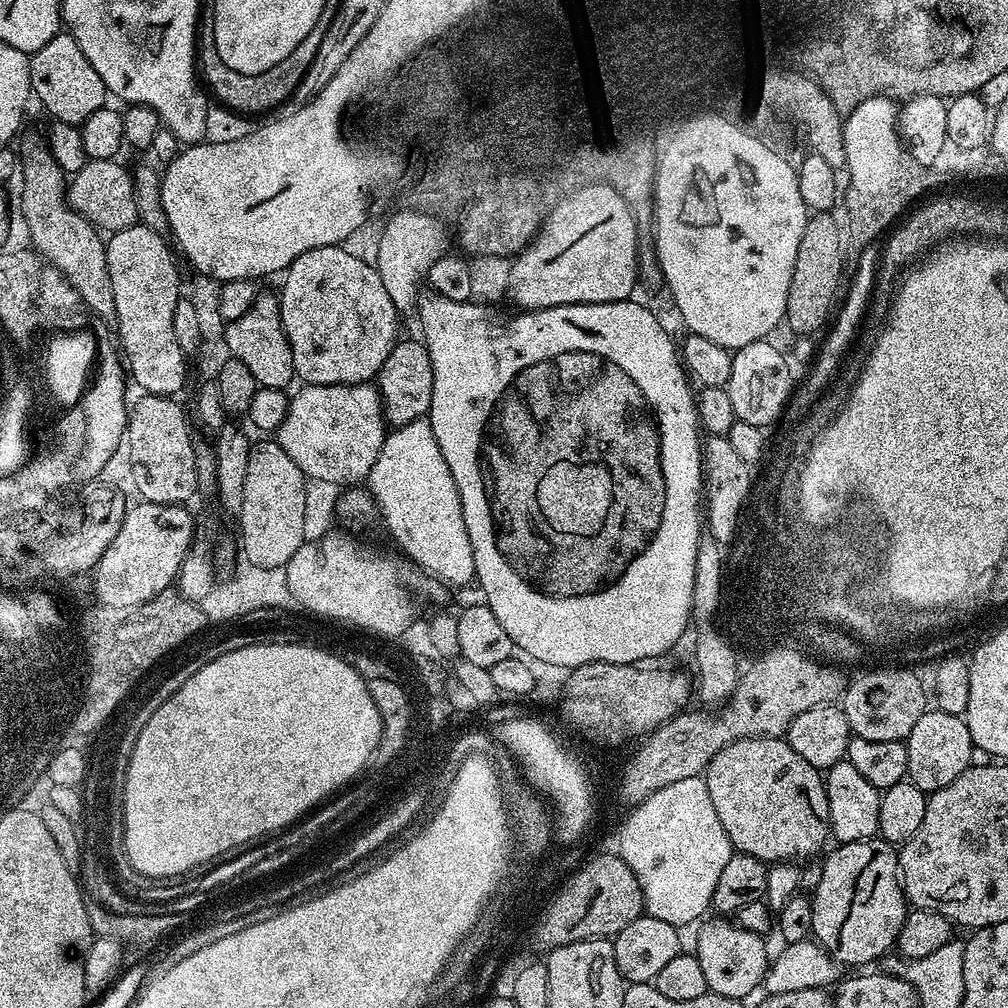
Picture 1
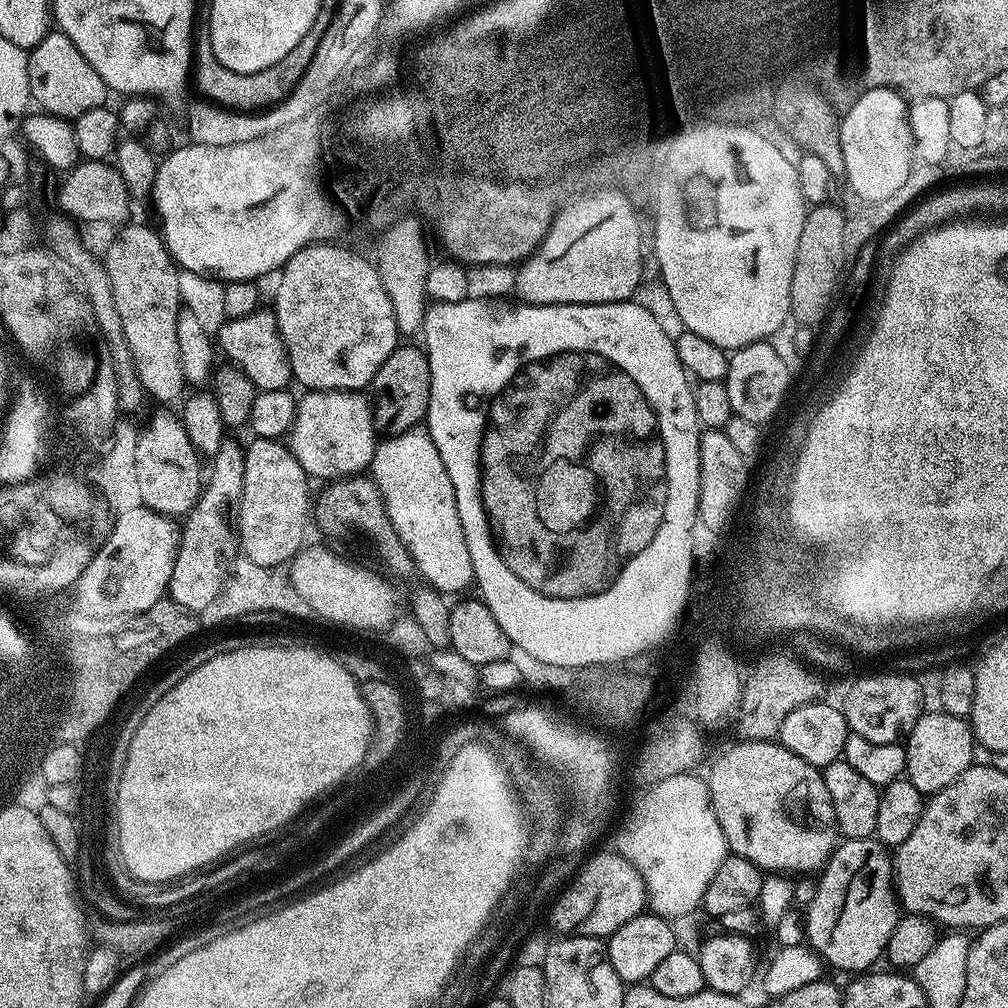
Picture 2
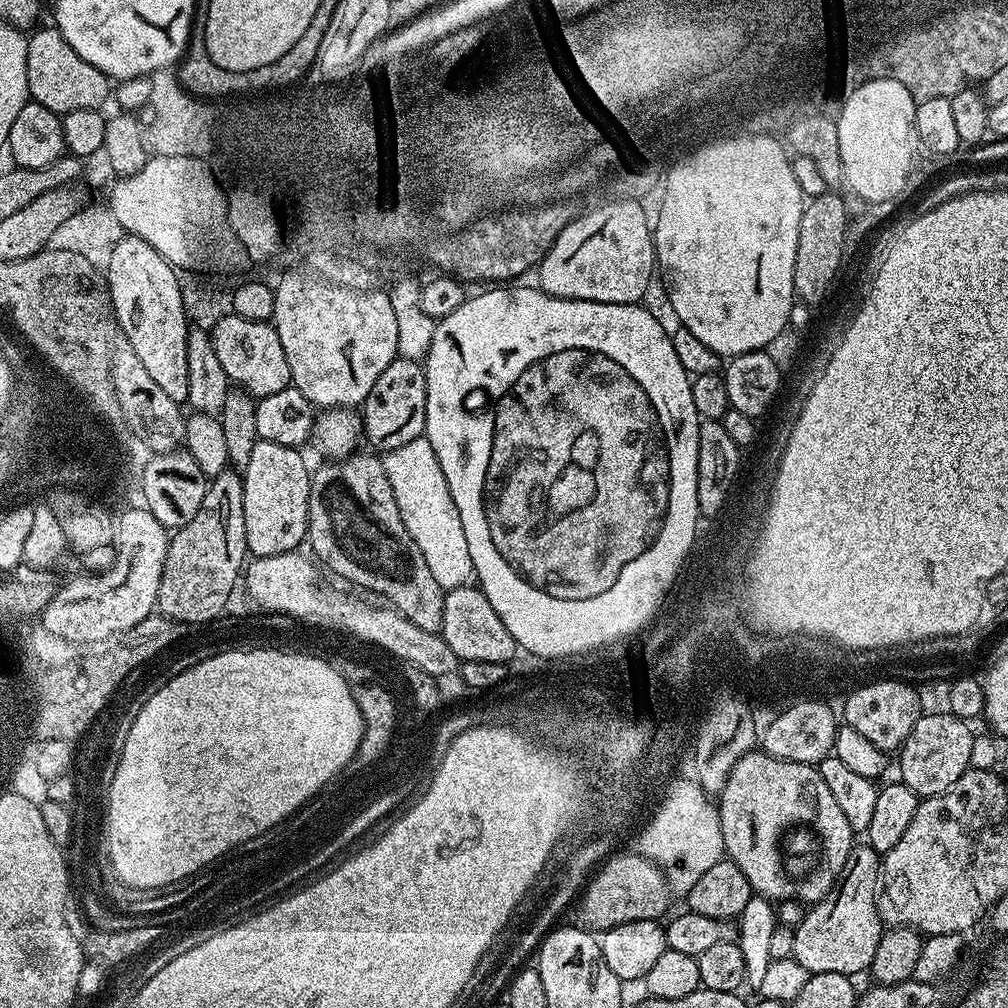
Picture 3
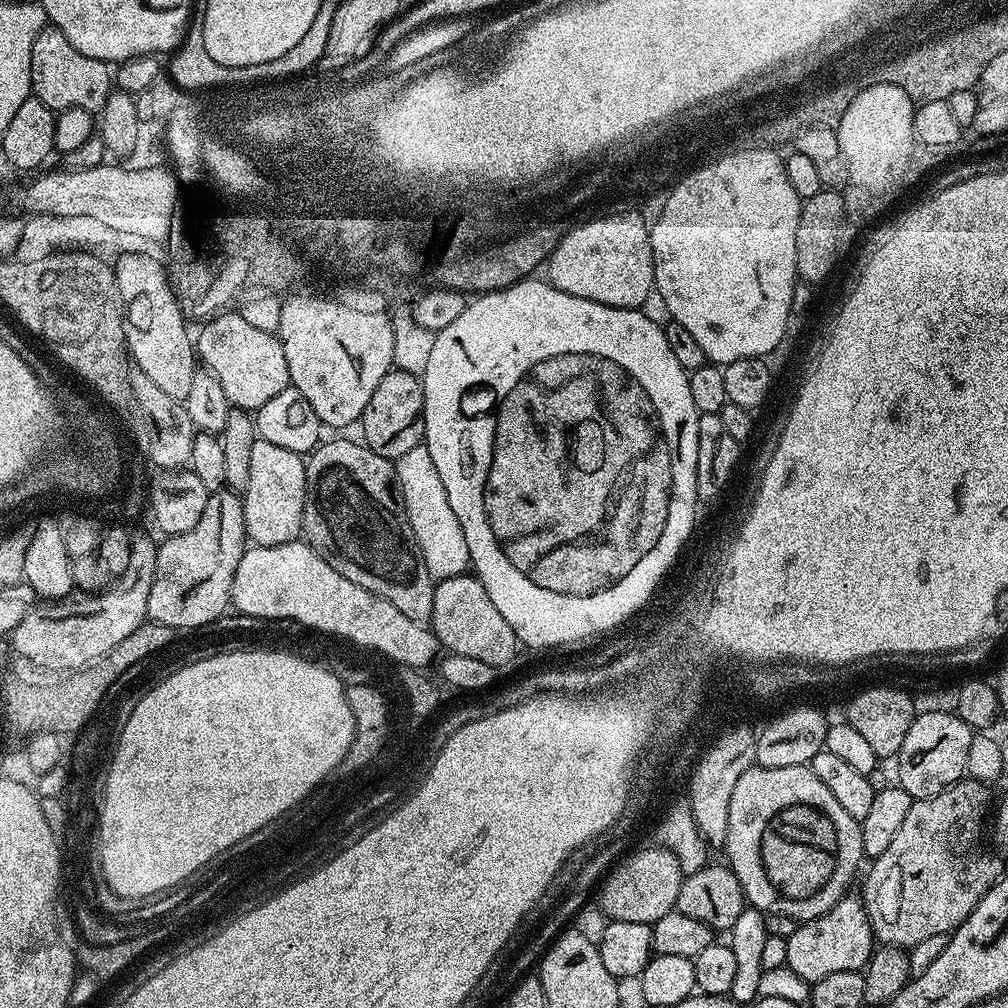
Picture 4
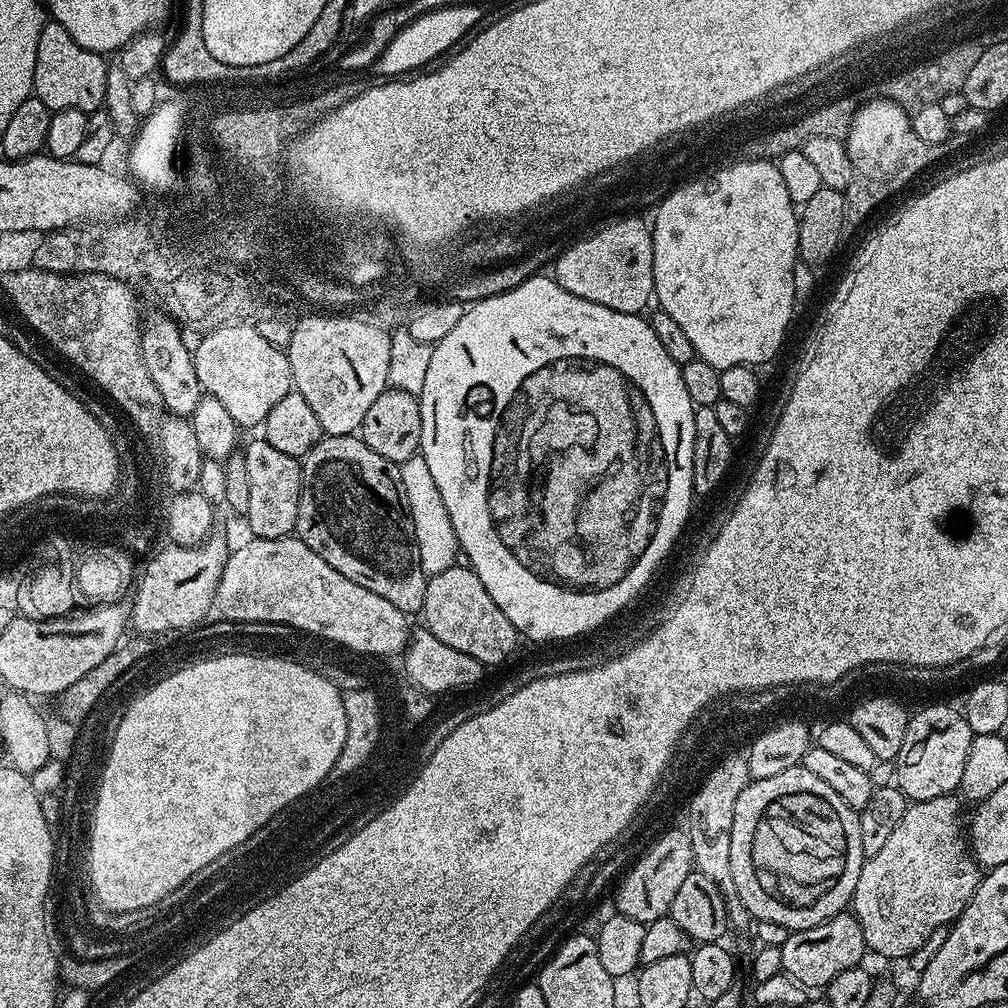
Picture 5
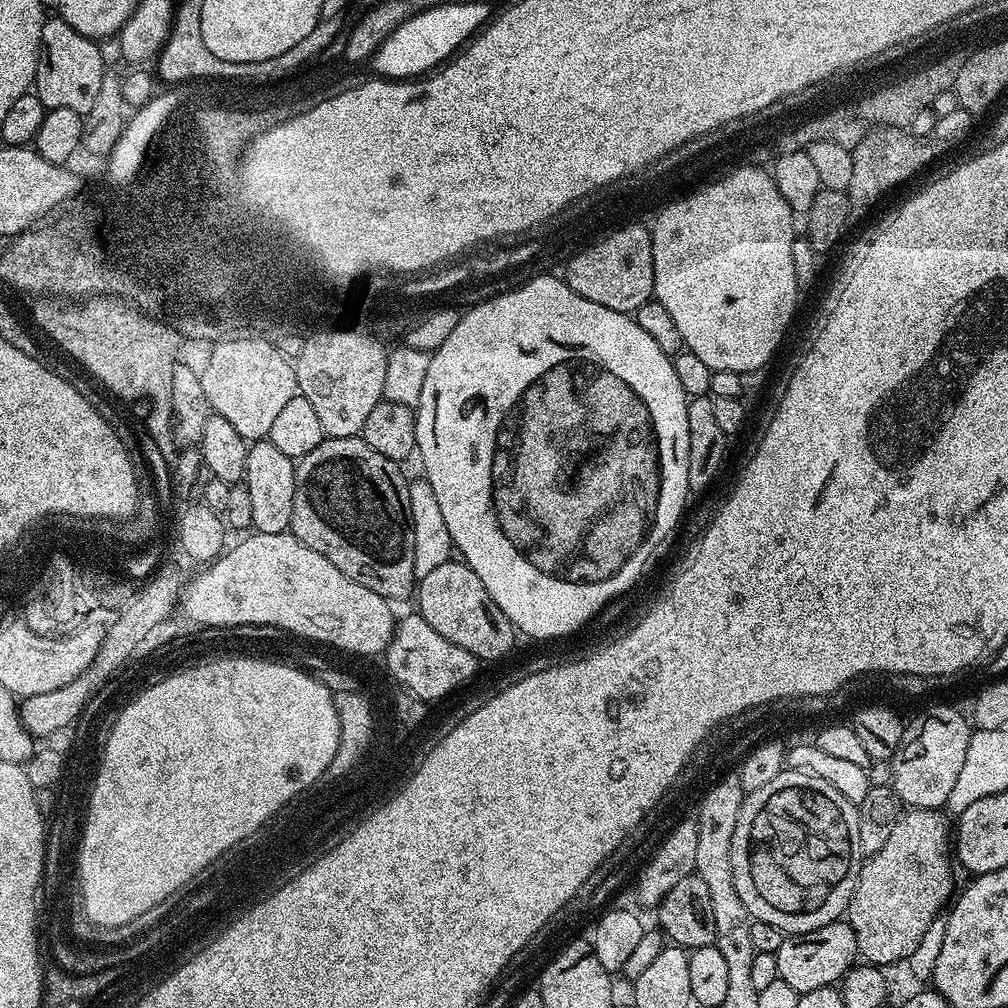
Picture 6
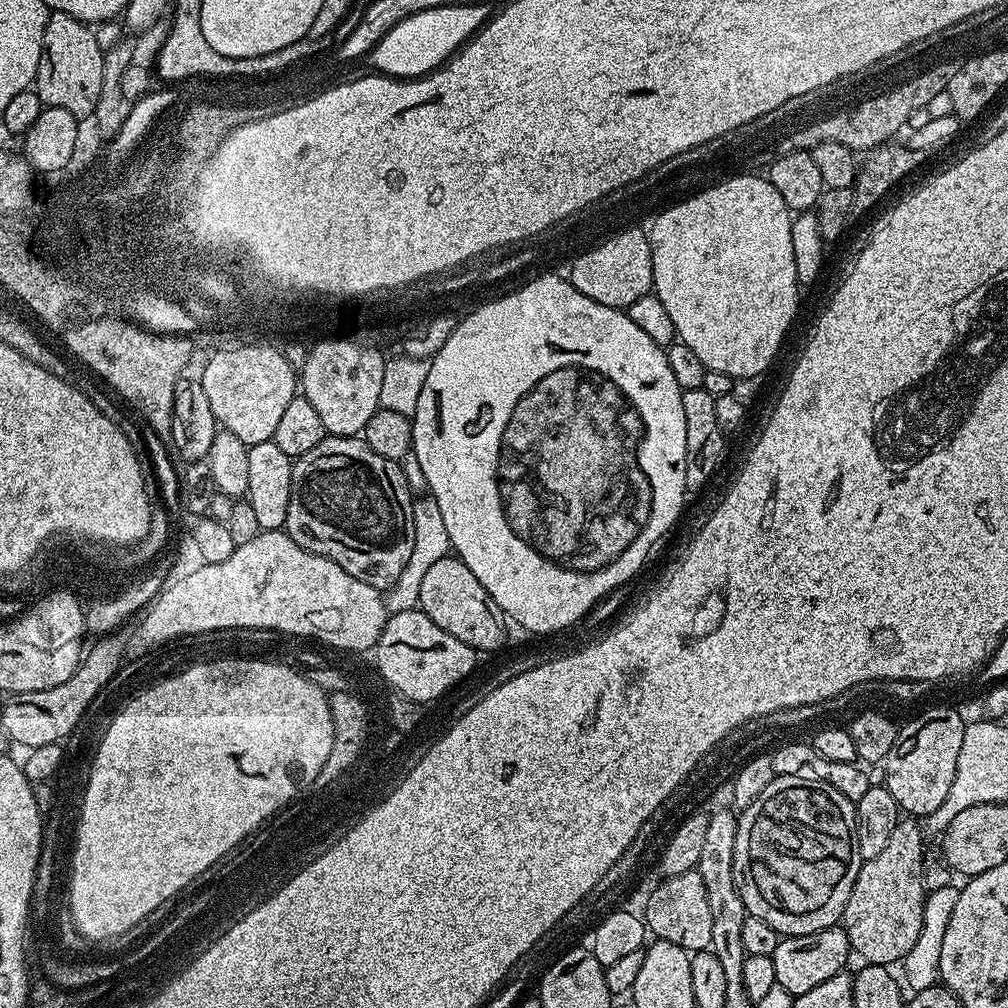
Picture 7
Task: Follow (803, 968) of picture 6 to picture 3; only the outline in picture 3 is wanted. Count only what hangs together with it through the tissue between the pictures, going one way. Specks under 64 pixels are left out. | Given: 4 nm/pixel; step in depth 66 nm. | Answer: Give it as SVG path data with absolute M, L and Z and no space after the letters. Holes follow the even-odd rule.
M867 846L853 847L836 887L823 900L819 900L818 903L807 909L804 914L804 921L794 929L792 959L799 962L810 974L821 972L822 974L842 974L843 976L855 977L856 972L867 973L874 962L874 950L878 950L880 936L886 930L886 925L880 918L878 903L878 889L881 884L881 853L875 852L873 848Z

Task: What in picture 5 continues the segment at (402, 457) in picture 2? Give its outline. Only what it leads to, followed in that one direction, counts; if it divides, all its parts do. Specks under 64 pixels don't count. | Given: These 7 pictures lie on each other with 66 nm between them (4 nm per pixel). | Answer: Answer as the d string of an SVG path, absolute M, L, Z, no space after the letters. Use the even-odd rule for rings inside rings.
M417 454L405 460L400 465L400 473L402 490L406 490L406 502L410 518L414 522L414 534L420 551L422 570L428 576L442 574L442 570L453 567L457 563L456 556L461 555L460 543L454 534L454 522L450 522L450 514L446 514L446 502L442 502L442 494L438 494L434 474L430 474L430 466L426 466L423 456Z

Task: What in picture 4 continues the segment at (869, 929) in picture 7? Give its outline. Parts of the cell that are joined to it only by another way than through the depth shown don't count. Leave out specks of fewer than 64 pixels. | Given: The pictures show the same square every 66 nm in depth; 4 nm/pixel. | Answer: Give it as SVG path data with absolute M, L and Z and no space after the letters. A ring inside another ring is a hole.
M965 778L925 800L913 799L898 835L890 841L890 846L881 856L871 861L872 869L864 880L862 899L868 925L872 928L873 937L881 945L911 950L926 942L926 938L948 936L955 932L959 924L966 922L974 906L978 906L982 897L999 880L1002 865L998 857L988 853L984 845L986 832L980 829L983 824L985 827L990 812L988 790L987 783Z

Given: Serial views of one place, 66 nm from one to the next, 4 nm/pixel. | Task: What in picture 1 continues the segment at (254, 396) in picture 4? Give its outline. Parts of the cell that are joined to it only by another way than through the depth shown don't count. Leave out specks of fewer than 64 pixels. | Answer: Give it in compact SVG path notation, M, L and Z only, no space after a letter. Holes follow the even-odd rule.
M257 295L256 301L242 314L242 318L231 321L224 329L224 338L231 355L242 361L254 374L257 385L261 388L287 389L287 384L294 380L294 358L290 354L290 342L284 333L280 317L280 301L275 295Z

